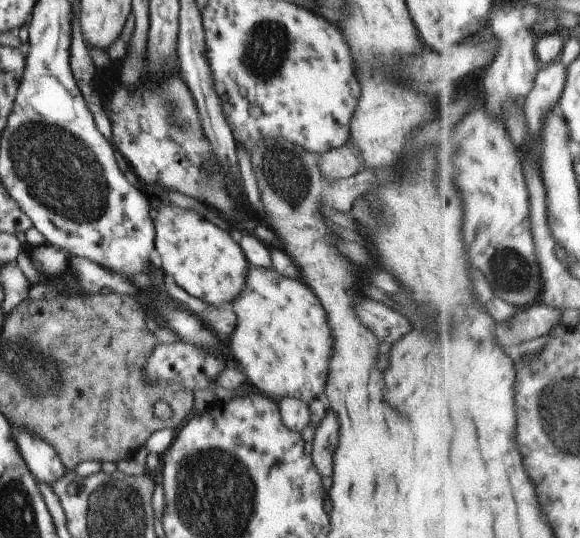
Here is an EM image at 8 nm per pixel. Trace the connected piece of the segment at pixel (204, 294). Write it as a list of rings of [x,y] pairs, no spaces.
[[[164,202],[166,206],[156,208],[157,216],[153,220],[155,236],[154,236],[154,253],[155,260],[160,268],[163,276],[173,280],[179,288],[182,288],[188,296],[192,296],[209,307],[220,307],[233,303],[240,292],[244,290],[244,282],[248,274],[248,262],[242,256],[240,246],[232,240],[233,234],[228,234],[226,230],[214,226],[203,216],[193,212],[192,210],[182,210],[168,202]]]

